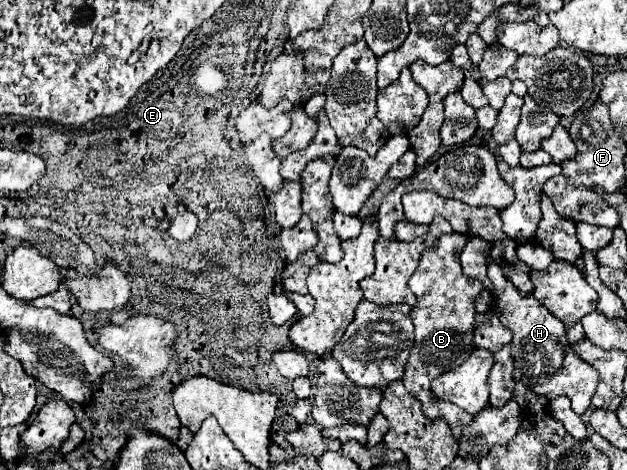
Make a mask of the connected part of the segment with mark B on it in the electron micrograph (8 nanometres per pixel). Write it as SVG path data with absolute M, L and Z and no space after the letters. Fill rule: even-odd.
M458 233L442 235L434 249L430 247L424 251L424 255L418 263L418 269L408 279L408 287L418 297L418 303L412 309L416 341L410 351L410 359L406 363L406 371L402 377L404 387L416 399L422 401L424 415L430 419L444 417L452 427L454 439L458 439L462 433L462 427L470 423L466 413L453 403L446 402L443 405L444 409L428 409L428 405L432 401L436 401L430 391L432 379L436 379L438 375L448 373L452 369L458 369L474 351L474 315L476 315L474 299L478 297L478 293L484 287L480 287L480 281L472 281L472 279L464 277L464 273L462 273L458 257L460 257L460 251L464 249L466 241L468 241L468 237L458 235Z

